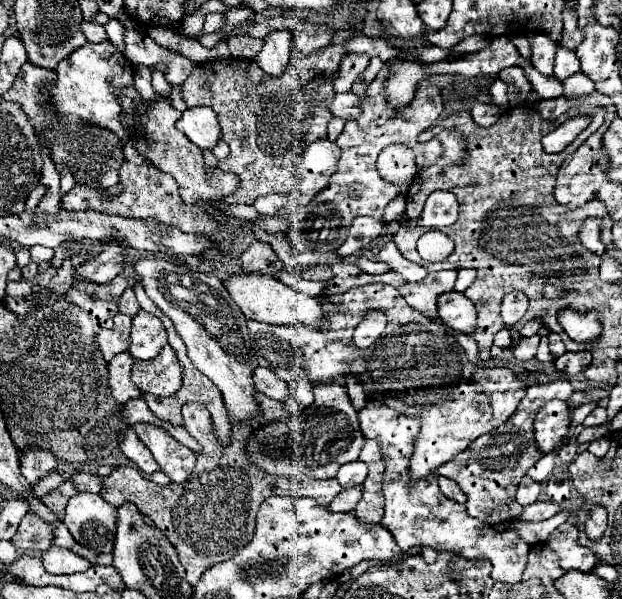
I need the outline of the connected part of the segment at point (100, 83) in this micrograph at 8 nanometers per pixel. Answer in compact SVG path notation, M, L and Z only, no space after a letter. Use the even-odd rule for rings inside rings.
M110 41L92 45L86 43L84 47L76 49L70 57L58 63L56 67L56 83L52 85L52 103L60 115L76 115L92 125L104 127L116 133L120 139L130 137L128 127L122 123L120 113L122 97L130 97L136 107L144 105L142 95L134 87L134 67L128 63L126 55L120 53Z

